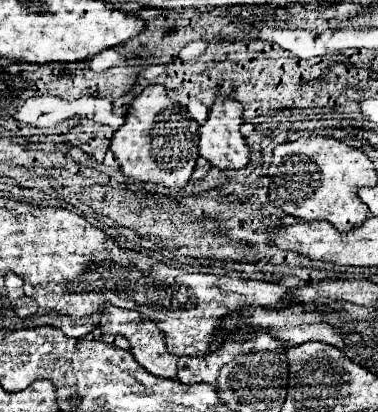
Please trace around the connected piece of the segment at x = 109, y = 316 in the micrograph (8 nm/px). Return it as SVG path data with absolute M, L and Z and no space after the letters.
M106 307L102 311L102 319L100 319L100 331L102 333L112 333L112 335L122 335L128 339L130 343L130 353L134 355L134 359L148 371L154 373L158 377L168 377L174 379L178 373L178 355L168 353L166 349L166 337L162 335L162 331L158 331L156 323L150 319L144 319L138 311L126 311L120 307Z

